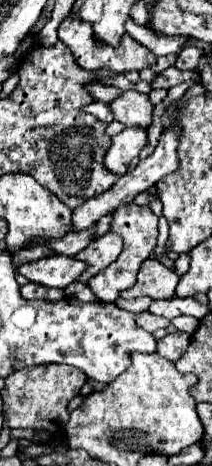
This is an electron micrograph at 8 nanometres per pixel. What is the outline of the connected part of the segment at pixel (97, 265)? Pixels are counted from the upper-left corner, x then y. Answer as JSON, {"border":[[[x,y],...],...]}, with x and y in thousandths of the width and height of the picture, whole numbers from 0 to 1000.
{"border":[[[505,496],[486,509],[429,517],[410,534],[392,534],[382,543],[354,547],[363,556],[420,564],[420,577],[373,594],[373,603],[410,607],[439,590],[458,590],[505,569],[524,569],[561,552],[571,534],[580,534],[580,513],[542,496]]]}

